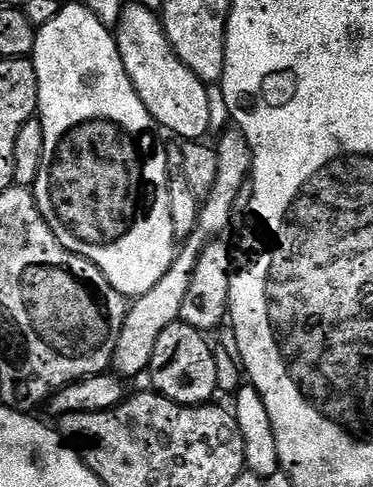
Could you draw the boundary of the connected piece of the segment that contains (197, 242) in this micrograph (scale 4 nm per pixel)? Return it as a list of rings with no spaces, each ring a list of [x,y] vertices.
[[[226,128],[220,131],[218,142],[215,142],[217,160],[219,162],[219,173],[215,175],[215,185],[211,192],[203,199],[199,220],[195,232],[174,253],[171,268],[163,272],[163,280],[151,288],[143,296],[132,299],[131,305],[125,311],[123,320],[123,332],[119,332],[119,344],[115,344],[113,353],[112,373],[122,380],[137,378],[148,371],[151,364],[151,355],[155,353],[155,344],[163,328],[175,324],[181,317],[183,299],[187,297],[191,275],[195,272],[195,264],[199,264],[199,256],[203,248],[211,241],[220,239],[224,231],[228,231],[231,220],[232,205],[238,199],[243,184],[253,173],[253,153],[251,144],[242,130]]]

